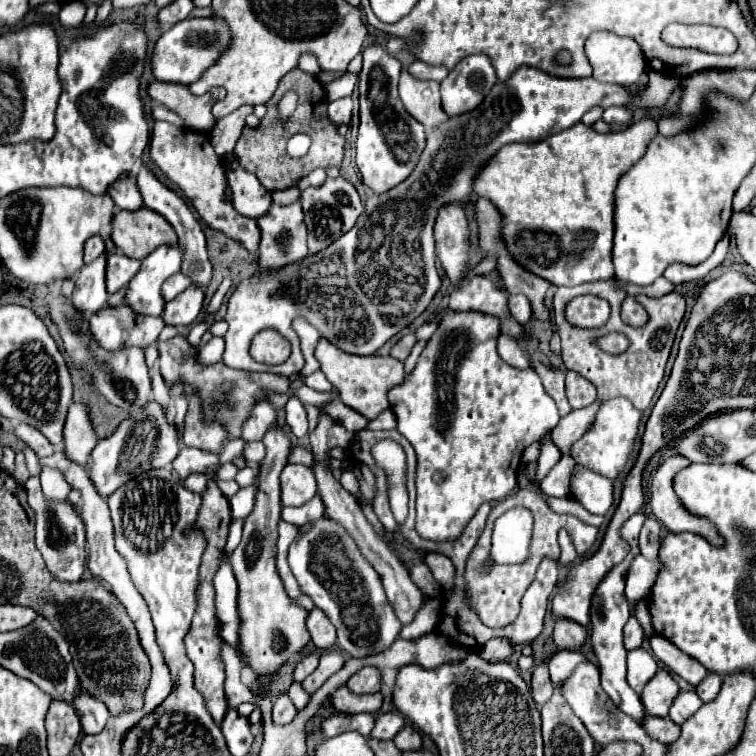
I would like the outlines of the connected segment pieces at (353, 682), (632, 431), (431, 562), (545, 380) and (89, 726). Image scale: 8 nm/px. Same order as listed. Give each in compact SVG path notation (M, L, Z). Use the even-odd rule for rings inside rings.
M364 666L346 684L354 694L374 694L380 692L380 670L374 666Z
M624 398L610 400L606 406L598 410L594 428L572 446L572 458L576 460L576 464L584 468L598 472L610 480L616 480L626 468L626 462L634 450L638 438L638 424L640 424L640 412L636 412L636 408L628 404L628 400Z
M428 553L425 556L425 562L430 568L435 580L443 588L453 588L455 568L448 557L439 553Z
M536 362L532 364L534 370L538 372L538 376L542 378L542 384L546 388L546 392L554 398L556 406L558 406L558 412L560 416L566 416L572 408L566 400L566 394L564 394L564 372L558 370L558 368L552 368L552 366L546 366L542 362Z
M80 690L80 700L76 700L76 708L80 712L80 720L82 720L82 730L86 734L98 734L104 730L110 712L108 708L104 708L104 704L100 704L98 700L92 700L92 696L88 696L88 692Z

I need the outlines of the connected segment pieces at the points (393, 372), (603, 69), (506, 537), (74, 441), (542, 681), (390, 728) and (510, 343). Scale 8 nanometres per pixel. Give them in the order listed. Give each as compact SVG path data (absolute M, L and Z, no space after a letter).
M320 338L320 348L316 348L316 358L322 366L322 372L330 380L330 384L338 390L340 400L346 406L360 412L368 420L374 420L380 412L390 408L388 392L404 380L404 374L402 374L404 364L400 360L392 356L382 358L378 354L376 356L352 356L352 354L340 352L340 348L336 348L334 344L328 344L328 340L324 338Z
M600 30L592 32L586 40L586 58L594 70L594 78L600 82L612 82L612 84L634 84L638 82L638 76L644 72L644 56L640 46L632 38L622 38L612 32Z
M512 508L494 524L492 558L490 564L522 564L530 556L532 512L526 508Z
M72 402L66 418L66 426L64 426L66 456L80 466L86 466L96 442L98 442L98 436L90 422L90 408L86 404Z
M544 660L540 666L534 668L530 682L530 692L536 704L544 704L550 700L554 688L548 674L548 660Z
M378 714L376 716L376 728L372 730L372 738L376 740L392 740L402 728L404 728L404 718L398 714Z
M504 334L498 338L498 354L500 354L500 358L506 364L514 368L524 370L530 366L530 361L520 348L518 342L508 338L508 336L504 336Z

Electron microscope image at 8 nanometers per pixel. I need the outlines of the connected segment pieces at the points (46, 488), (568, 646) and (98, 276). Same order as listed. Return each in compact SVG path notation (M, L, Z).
M42 468L40 482L44 496L50 500L64 500L72 490L64 480L64 474L56 468Z
M558 620L552 638L554 638L554 644L556 644L556 652L560 652L560 650L580 650L586 644L588 630L580 628L578 624L572 624L572 620Z
M102 252L94 262L84 264L76 272L76 288L72 294L72 302L82 312L90 312L90 314L98 312L100 308L104 308L104 304L108 300L108 292L106 292L106 284L104 284L106 254L108 252Z

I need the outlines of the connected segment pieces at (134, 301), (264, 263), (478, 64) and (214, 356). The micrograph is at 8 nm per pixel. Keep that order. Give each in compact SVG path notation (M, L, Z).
M180 244L158 246L142 260L140 272L130 280L126 302L140 314L162 316L166 302L160 294L160 286L168 276L180 272L182 256L184 248Z
M298 202L290 204L290 206L274 204L266 216L258 218L258 224L262 230L262 242L260 242L260 250L258 250L258 268L260 270L284 268L286 264L300 262L300 258L304 258L308 254L304 212Z
M472 54L440 82L442 108L448 116L464 114L482 104L492 86L498 82L494 66L488 56Z
M212 338L208 344L198 348L198 360L204 366L222 362L222 354L224 354L224 340L222 338Z

